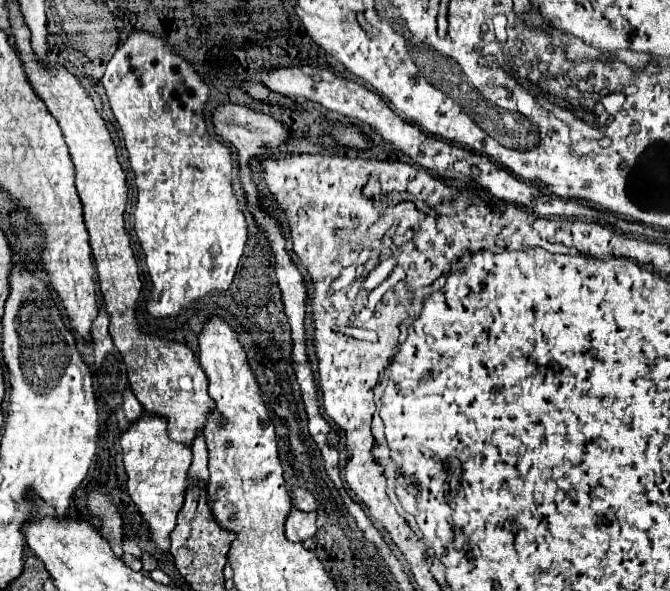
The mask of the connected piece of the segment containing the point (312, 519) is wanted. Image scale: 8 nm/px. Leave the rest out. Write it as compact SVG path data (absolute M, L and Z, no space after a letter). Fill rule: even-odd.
M292 509L286 519L286 537L294 543L304 543L314 537L316 531L316 513L304 513L298 509Z

